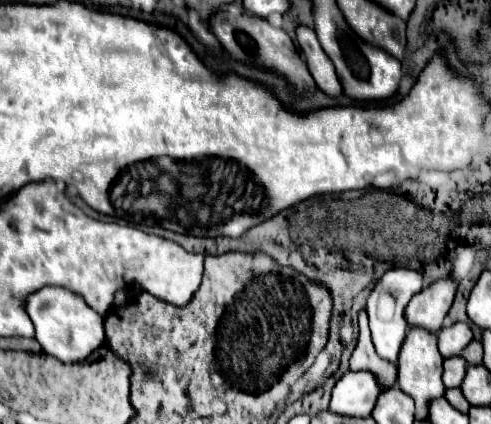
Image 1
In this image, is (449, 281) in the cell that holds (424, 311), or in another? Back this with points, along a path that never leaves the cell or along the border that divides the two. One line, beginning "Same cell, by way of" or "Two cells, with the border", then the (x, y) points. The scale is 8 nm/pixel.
Same cell, by way of (437, 297)

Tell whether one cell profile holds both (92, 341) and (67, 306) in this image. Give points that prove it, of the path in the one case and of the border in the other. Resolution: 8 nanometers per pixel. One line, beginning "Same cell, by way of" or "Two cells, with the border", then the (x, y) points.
Same cell, by way of (83, 321)

